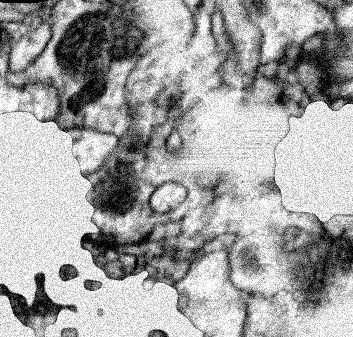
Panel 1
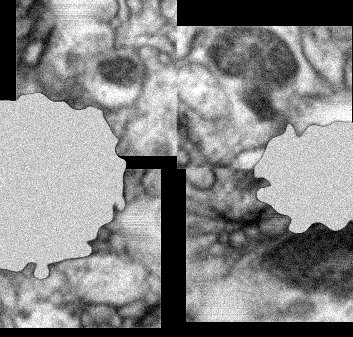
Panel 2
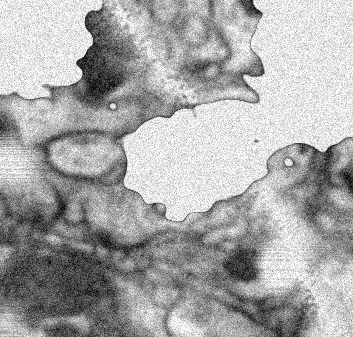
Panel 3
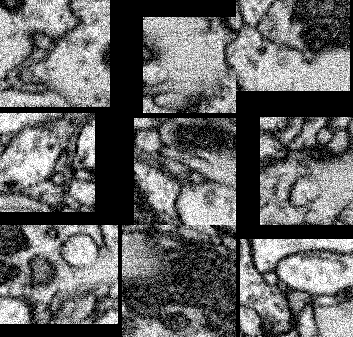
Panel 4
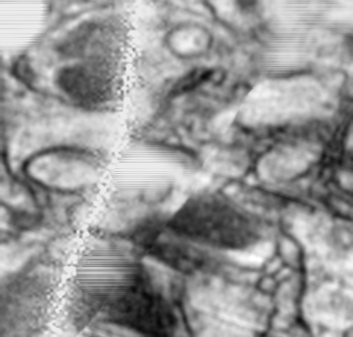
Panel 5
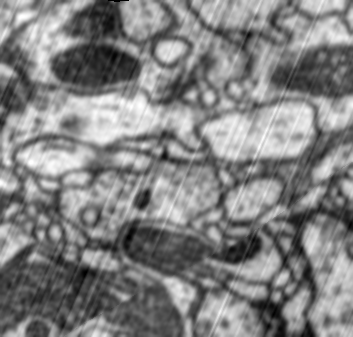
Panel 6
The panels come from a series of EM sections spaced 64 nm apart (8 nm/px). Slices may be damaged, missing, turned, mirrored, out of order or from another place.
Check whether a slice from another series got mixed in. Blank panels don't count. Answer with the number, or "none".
none

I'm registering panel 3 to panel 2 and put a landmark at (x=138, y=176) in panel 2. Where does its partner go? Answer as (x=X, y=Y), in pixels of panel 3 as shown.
(x=191, y=7)

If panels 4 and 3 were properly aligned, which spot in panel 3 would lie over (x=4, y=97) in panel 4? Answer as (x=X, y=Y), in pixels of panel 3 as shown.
(x=241, y=92)

